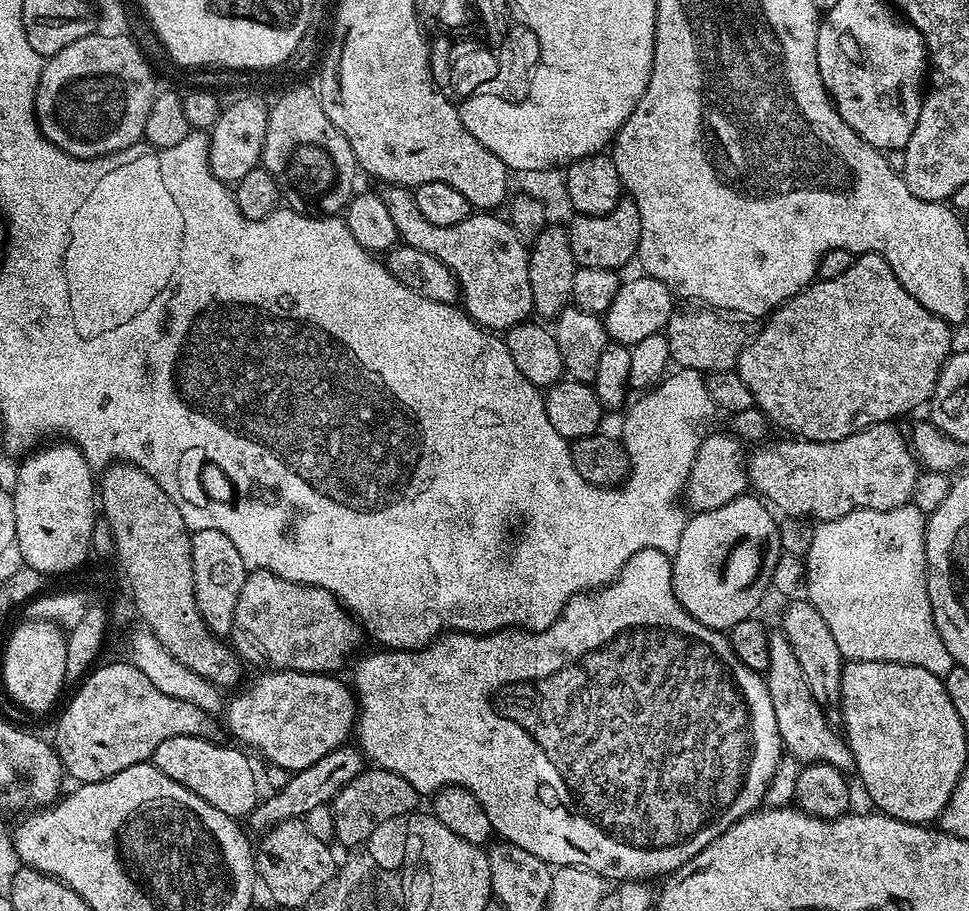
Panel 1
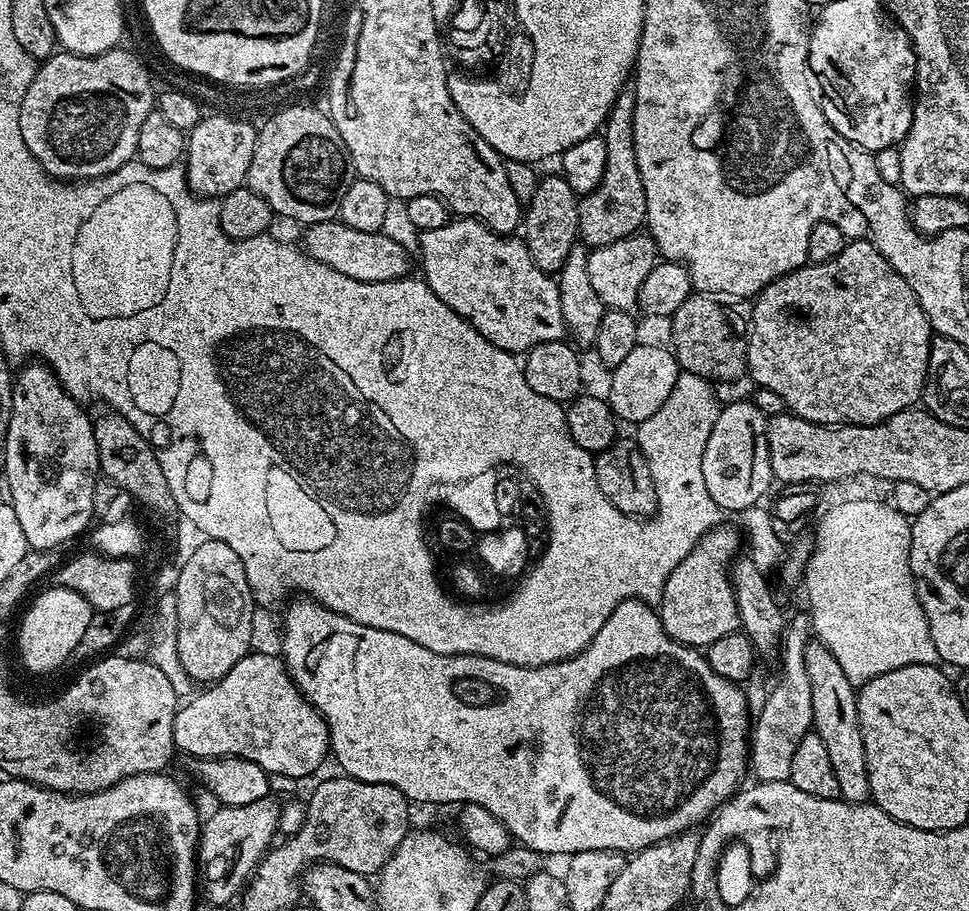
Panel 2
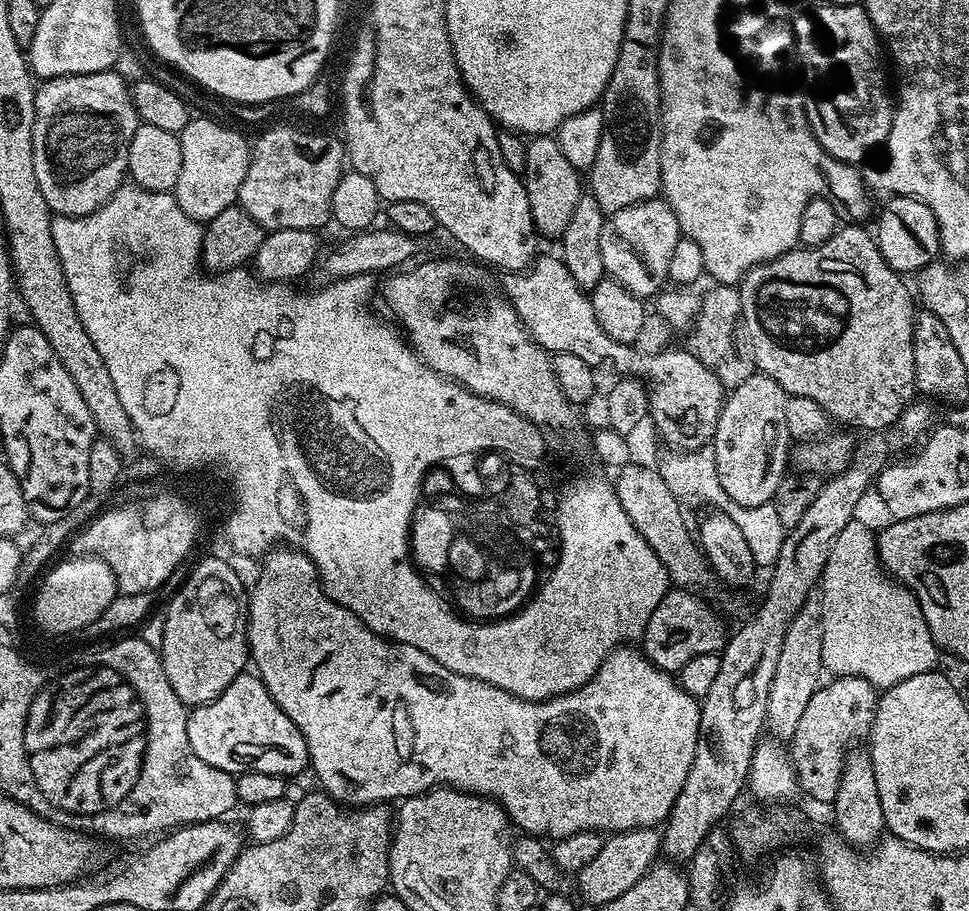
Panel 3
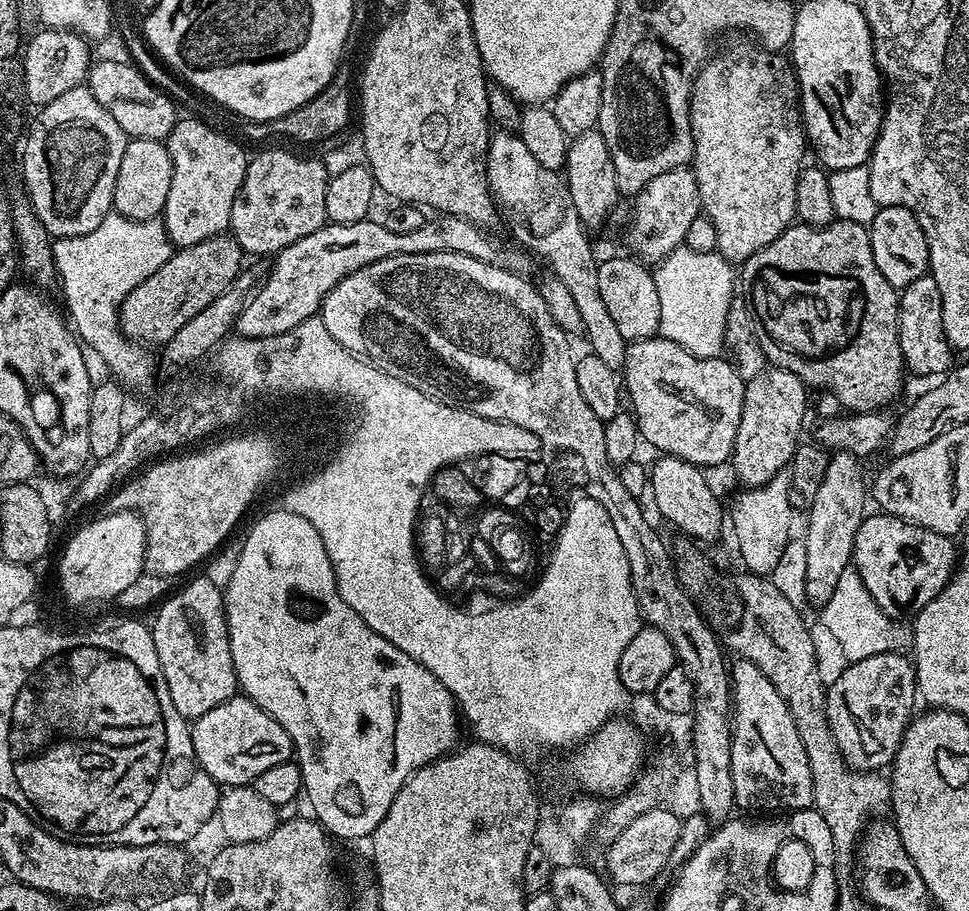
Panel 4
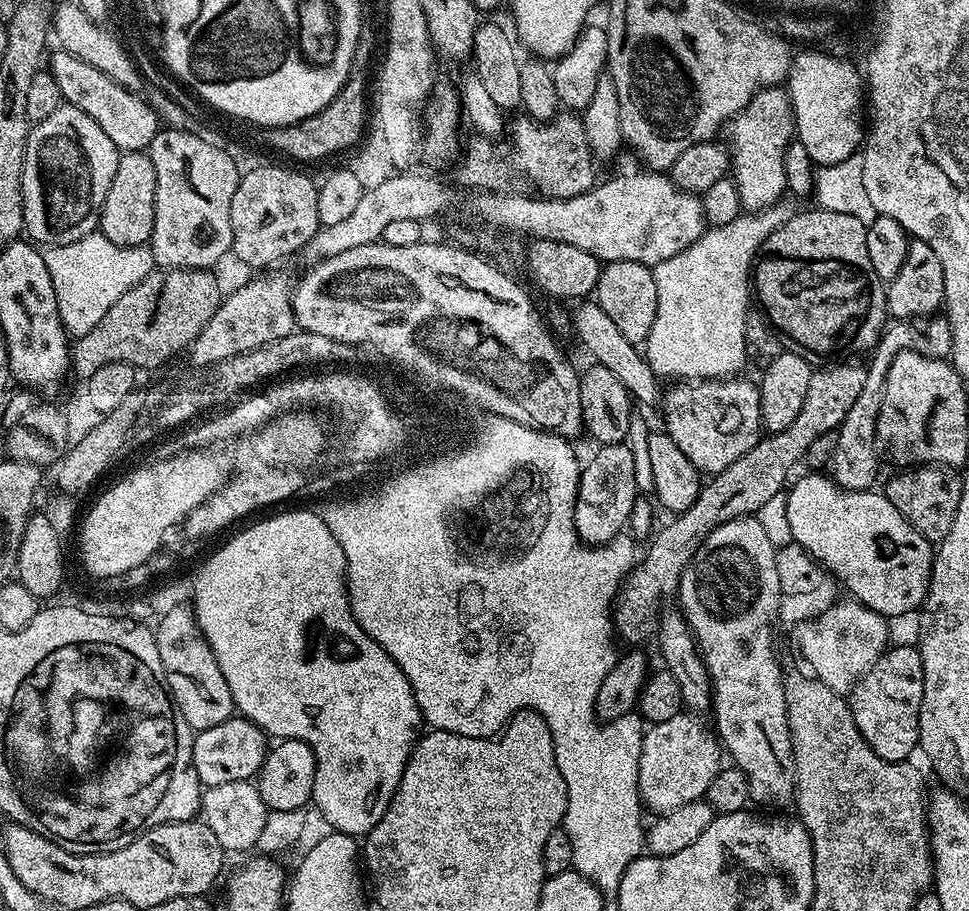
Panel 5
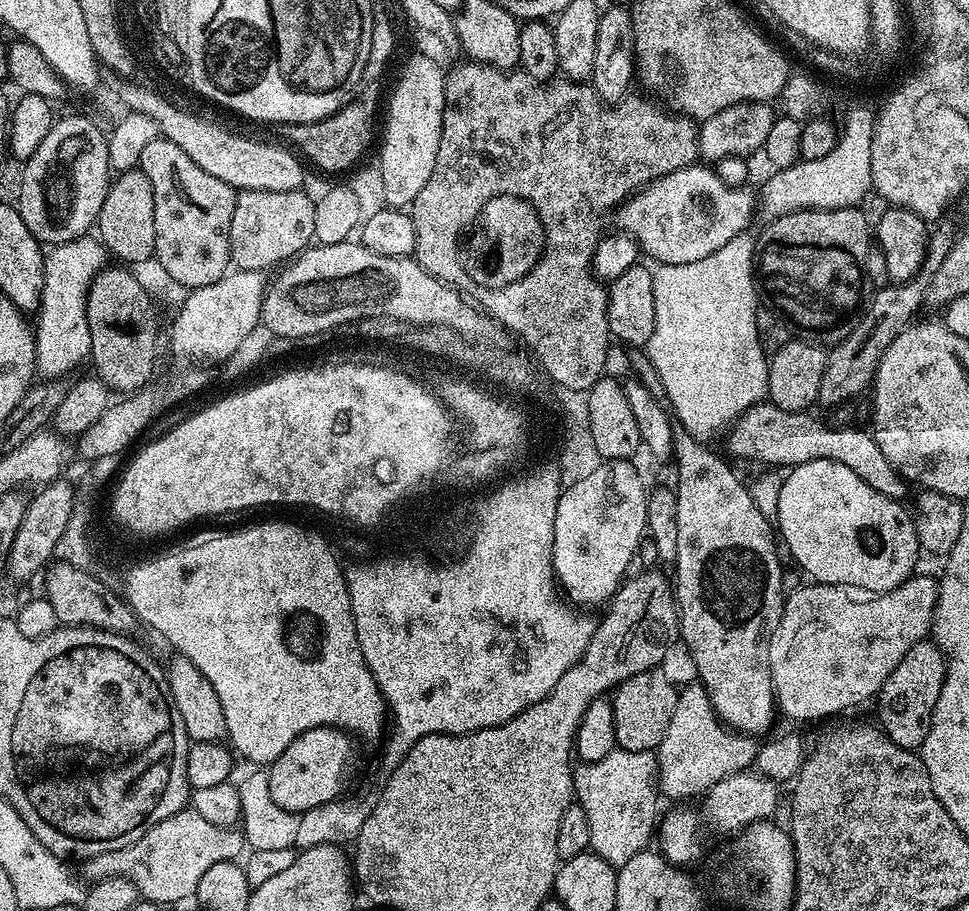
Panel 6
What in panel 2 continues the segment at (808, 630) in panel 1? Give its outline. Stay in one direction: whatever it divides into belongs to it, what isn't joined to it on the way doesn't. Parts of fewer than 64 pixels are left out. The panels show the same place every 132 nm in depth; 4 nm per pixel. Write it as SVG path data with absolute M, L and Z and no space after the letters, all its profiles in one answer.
M809 642L806 646L805 664L813 702L812 728L826 746L834 778L838 778L839 799L848 804L867 804L872 791L870 778L866 774L866 742L862 742L862 726L858 722L857 685L846 678L838 658L834 658L834 654L830 654L824 644Z

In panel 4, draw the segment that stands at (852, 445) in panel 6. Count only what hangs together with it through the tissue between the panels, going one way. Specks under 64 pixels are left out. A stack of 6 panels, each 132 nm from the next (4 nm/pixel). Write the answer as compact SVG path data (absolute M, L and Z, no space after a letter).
M657 334L648 340L634 340L624 351L622 386L626 400L632 403L631 415L636 422L639 439L653 443L660 454L677 456L703 470L727 465L732 459L734 438L738 434L738 422L742 422L742 402L746 381L736 373L732 361L720 356L698 359L678 342L665 340Z

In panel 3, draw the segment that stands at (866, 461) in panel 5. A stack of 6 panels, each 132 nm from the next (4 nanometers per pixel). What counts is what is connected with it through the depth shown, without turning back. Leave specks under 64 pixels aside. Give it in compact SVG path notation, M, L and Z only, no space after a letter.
M809 595L802 610L798 610L798 614L794 614L794 618L788 623L786 638L782 642L778 667L771 682L770 698L767 700L767 718L765 720L769 735L780 742L791 741L795 727L798 726L803 711L806 710L807 703L821 687L823 681L822 606L820 601L819 595Z

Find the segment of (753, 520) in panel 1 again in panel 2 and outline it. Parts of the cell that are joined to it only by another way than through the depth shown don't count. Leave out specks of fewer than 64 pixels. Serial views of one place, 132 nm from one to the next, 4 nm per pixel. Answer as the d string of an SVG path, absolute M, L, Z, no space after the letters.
M727 522L711 528L666 578L658 605L660 621L666 634L687 648L707 649L718 638L726 638L726 634L741 627L730 575L740 544L742 548L742 532L737 528L731 528Z

